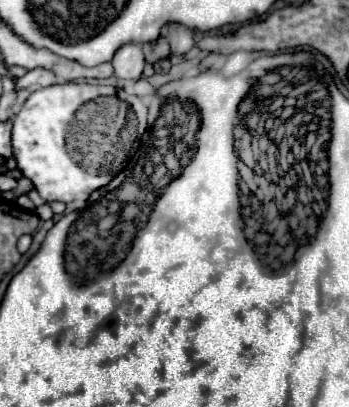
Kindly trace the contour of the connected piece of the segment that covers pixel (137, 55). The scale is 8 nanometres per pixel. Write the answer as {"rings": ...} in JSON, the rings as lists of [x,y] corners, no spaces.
{"rings":[[[125,44],[117,50],[117,54],[111,60],[115,68],[115,76],[123,80],[139,80],[143,74],[145,58],[139,44]]]}

